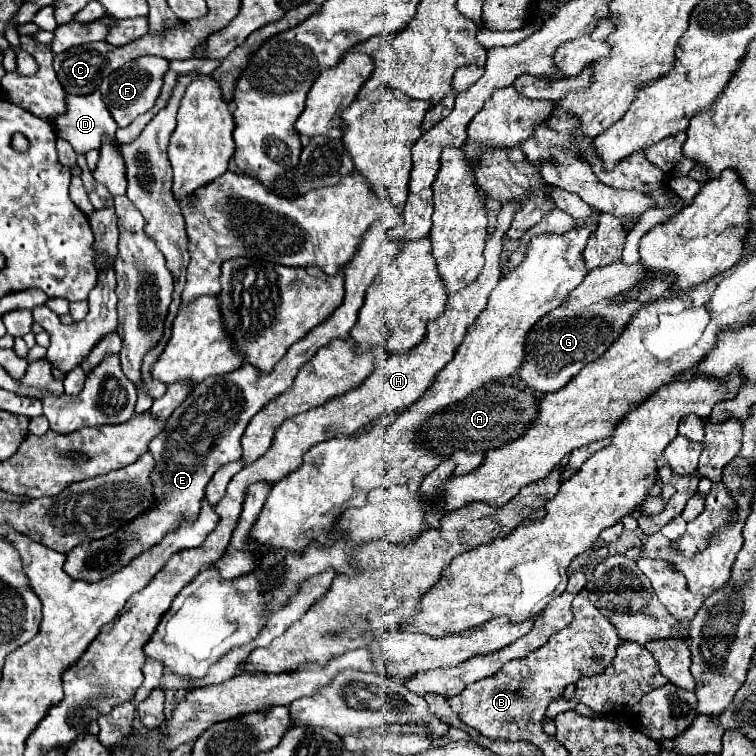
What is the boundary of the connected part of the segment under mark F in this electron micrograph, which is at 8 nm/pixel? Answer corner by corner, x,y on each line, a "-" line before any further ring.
139,57
135,61
131,61
129,65
123,65
121,69
113,71
103,83
101,83
101,95
103,101
109,109
109,113
113,115
115,123
119,127
127,127
133,119
137,119
139,115
143,115
159,97
161,85
163,85
163,75
167,71
167,63
161,57

